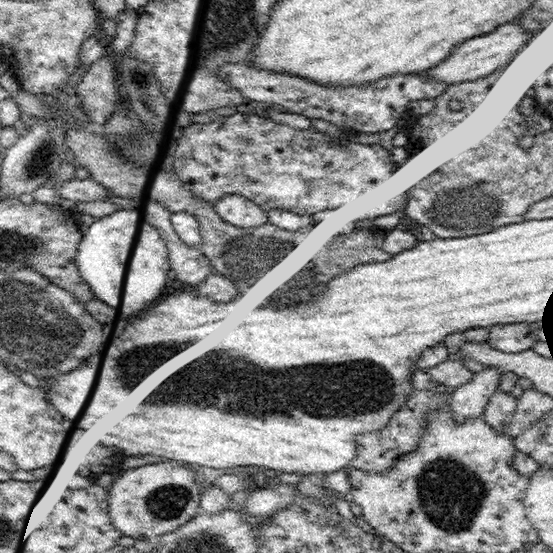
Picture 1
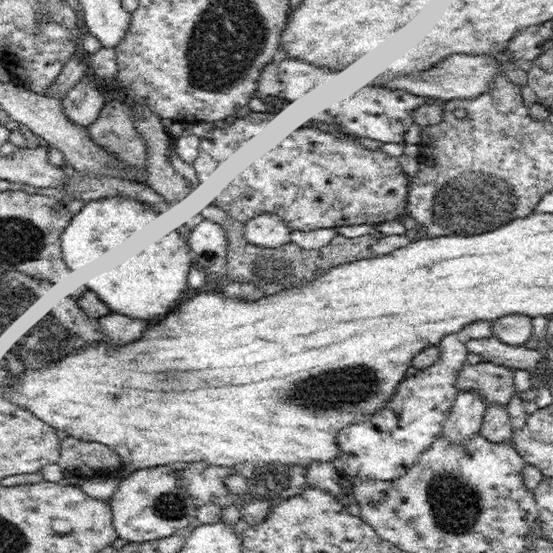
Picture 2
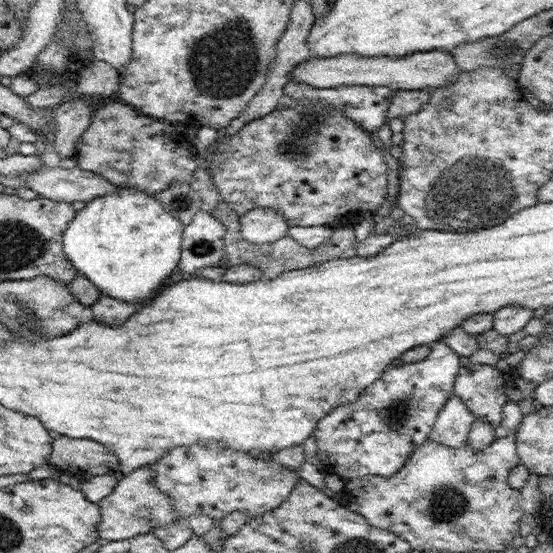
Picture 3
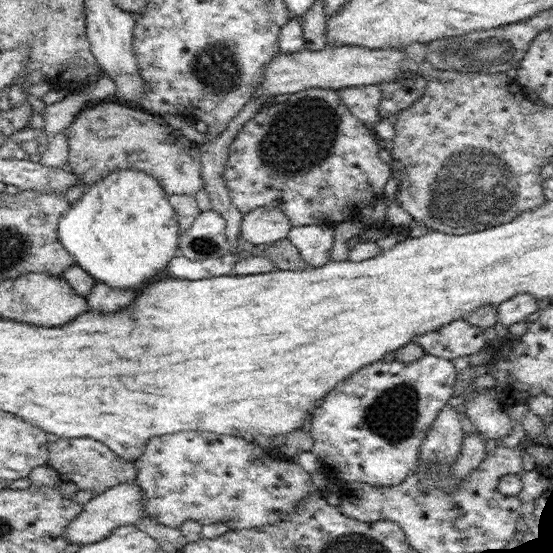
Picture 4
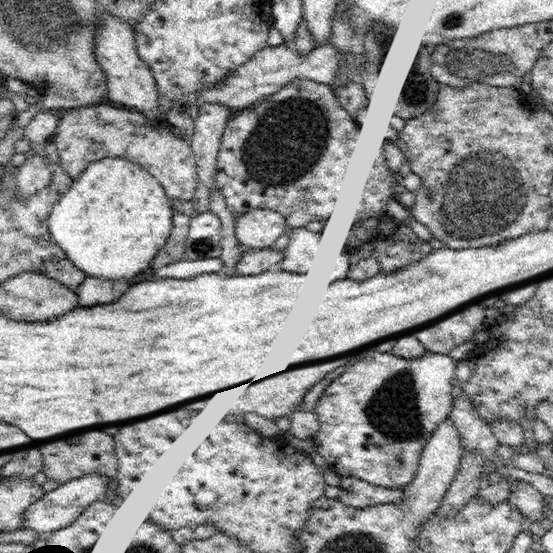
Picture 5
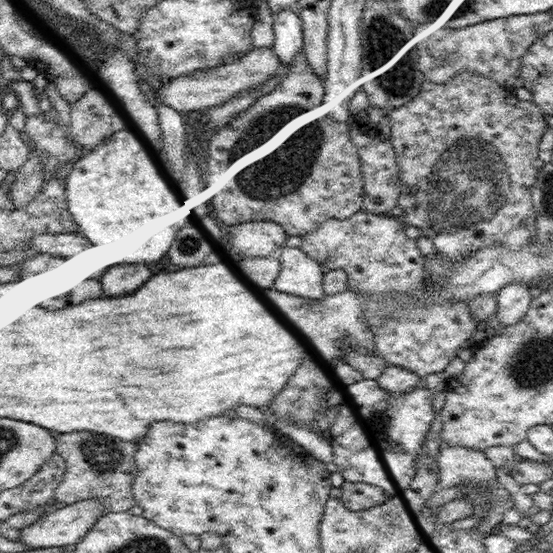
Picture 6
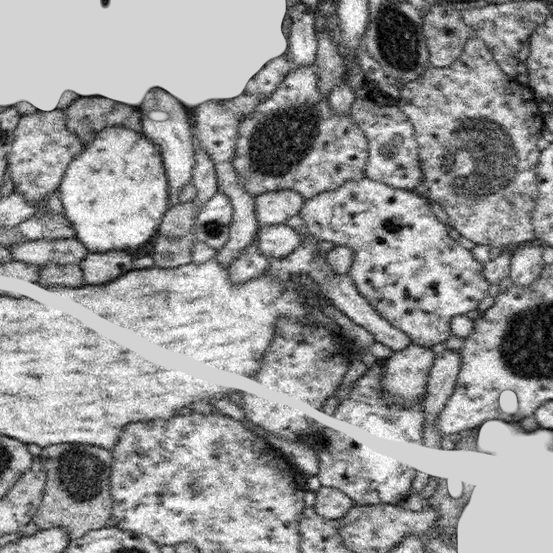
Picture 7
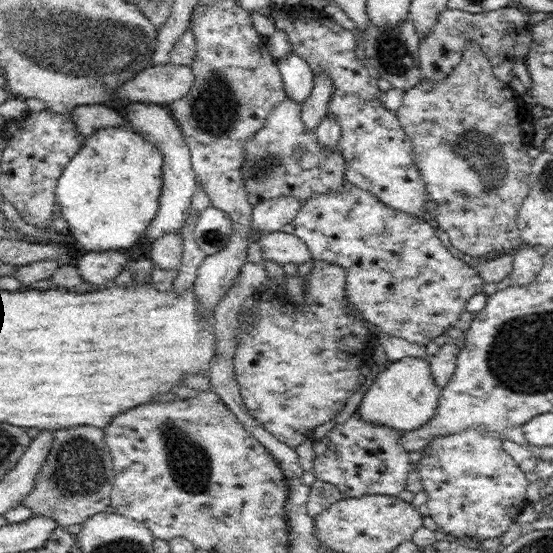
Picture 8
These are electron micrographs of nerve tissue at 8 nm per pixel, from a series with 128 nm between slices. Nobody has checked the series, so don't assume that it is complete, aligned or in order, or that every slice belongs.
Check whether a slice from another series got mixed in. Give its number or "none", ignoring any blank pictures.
none

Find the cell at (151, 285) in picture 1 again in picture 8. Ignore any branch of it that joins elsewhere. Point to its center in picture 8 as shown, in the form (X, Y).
(110, 192)

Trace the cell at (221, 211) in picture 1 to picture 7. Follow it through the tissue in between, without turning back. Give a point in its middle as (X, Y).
(273, 208)

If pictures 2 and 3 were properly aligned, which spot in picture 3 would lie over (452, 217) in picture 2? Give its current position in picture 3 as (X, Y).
(448, 212)

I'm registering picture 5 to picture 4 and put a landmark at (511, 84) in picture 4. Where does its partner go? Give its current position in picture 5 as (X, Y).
(520, 95)

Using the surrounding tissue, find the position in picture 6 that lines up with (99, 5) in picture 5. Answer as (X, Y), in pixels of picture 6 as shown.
(84, 12)

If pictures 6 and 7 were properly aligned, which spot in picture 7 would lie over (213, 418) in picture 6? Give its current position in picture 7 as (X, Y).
(191, 425)

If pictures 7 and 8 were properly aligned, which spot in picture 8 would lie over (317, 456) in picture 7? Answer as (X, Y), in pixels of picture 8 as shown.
(318, 453)

